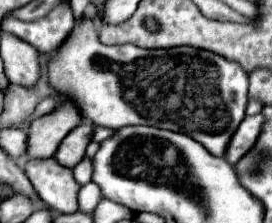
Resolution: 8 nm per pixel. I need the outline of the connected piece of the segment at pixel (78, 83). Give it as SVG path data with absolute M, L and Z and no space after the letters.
M86 16L76 22L66 42L50 56L48 84L56 90L58 96L70 100L78 108L84 122L90 120L94 126L112 130L122 126L148 124L172 132L182 132L200 142L214 156L226 154L226 146L234 136L234 130L238 130L248 102L248 74L236 62L190 46L178 46L170 50L146 50L134 44L104 46L98 40L96 24Z

